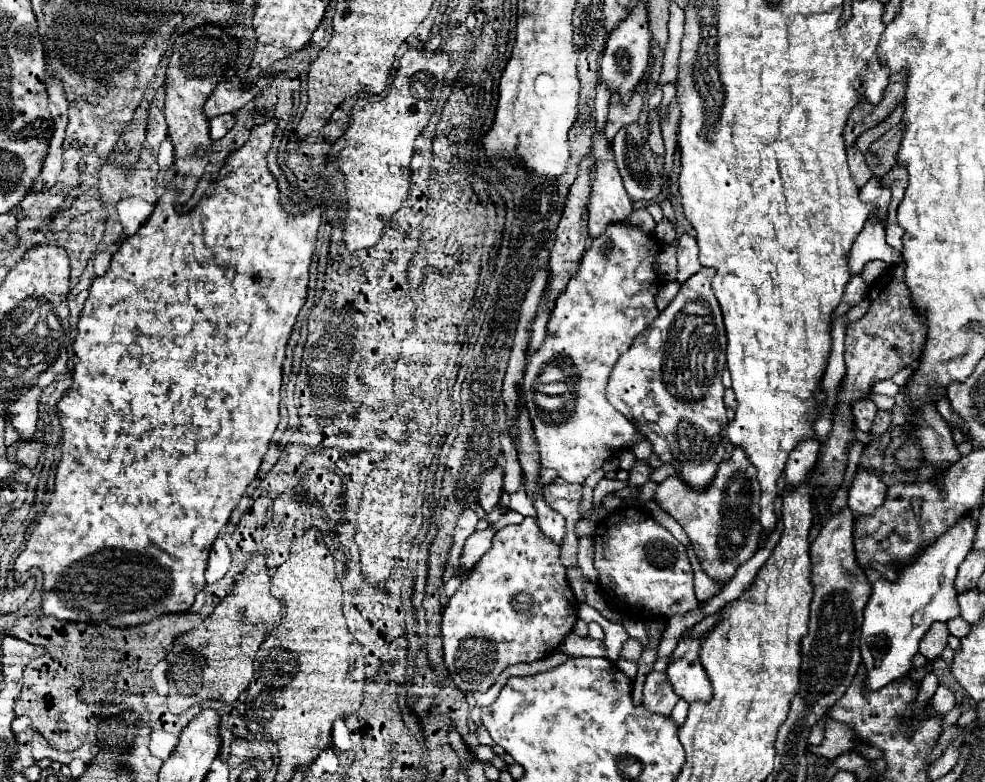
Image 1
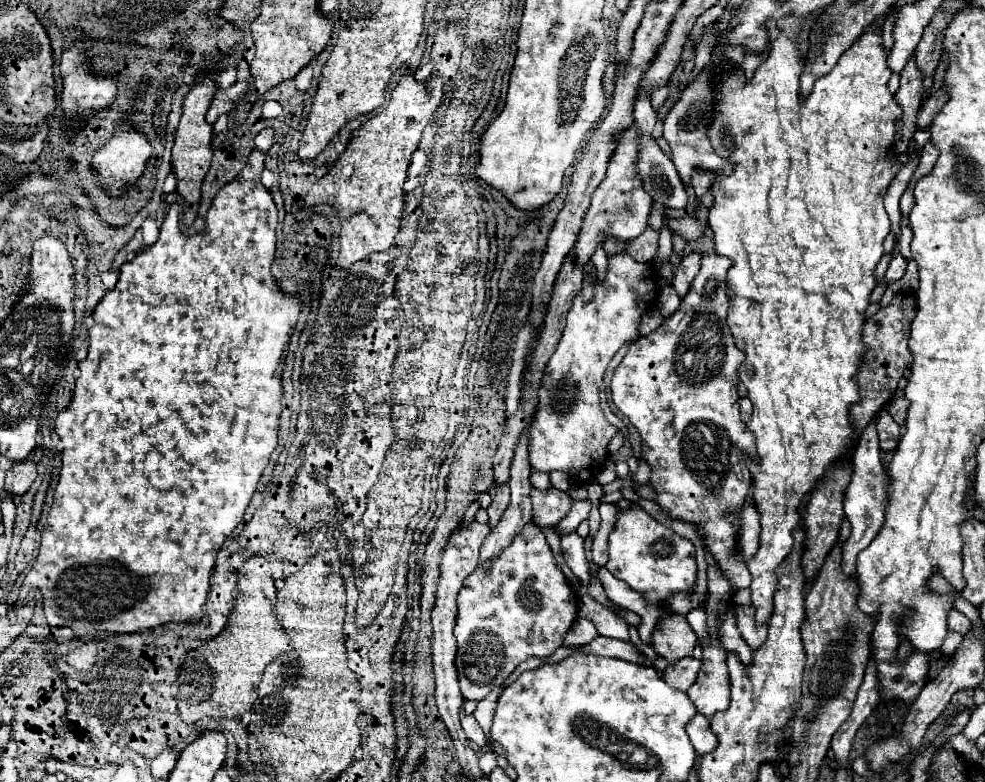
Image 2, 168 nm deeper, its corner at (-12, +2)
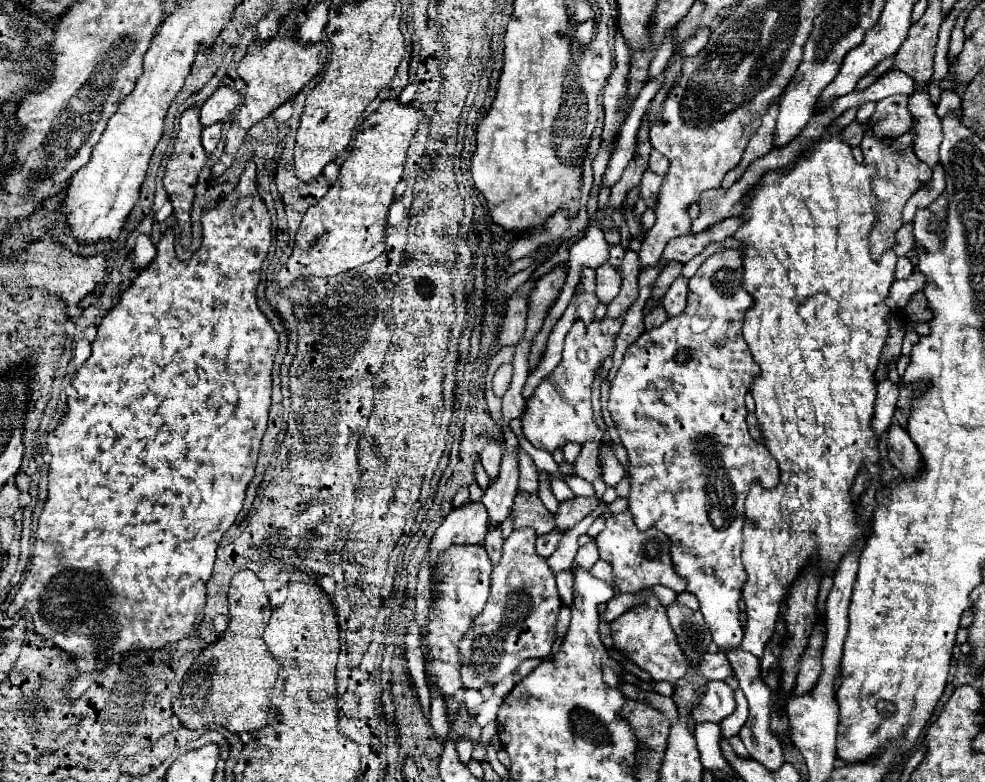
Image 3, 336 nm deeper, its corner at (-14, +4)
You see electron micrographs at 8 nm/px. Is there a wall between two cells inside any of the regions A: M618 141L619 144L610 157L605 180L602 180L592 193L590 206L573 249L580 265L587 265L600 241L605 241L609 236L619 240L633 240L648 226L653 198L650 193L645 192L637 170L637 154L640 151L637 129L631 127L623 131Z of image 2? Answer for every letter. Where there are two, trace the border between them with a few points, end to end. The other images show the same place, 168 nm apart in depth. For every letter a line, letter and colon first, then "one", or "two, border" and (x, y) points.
A: one

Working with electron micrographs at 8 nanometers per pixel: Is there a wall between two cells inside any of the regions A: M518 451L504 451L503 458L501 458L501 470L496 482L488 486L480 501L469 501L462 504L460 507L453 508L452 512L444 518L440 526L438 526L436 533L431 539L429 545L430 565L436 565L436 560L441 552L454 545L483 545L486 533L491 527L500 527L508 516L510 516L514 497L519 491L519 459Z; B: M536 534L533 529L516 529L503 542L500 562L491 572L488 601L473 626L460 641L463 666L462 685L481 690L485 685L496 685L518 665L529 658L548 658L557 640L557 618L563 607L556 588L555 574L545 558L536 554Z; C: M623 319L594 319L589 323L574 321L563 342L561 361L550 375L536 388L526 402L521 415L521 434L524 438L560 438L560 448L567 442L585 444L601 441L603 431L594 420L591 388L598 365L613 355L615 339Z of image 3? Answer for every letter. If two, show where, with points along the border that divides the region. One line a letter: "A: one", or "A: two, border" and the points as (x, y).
A: two, border (481, 501), (487, 513), (486, 524), (488, 529)
B: one
C: one

